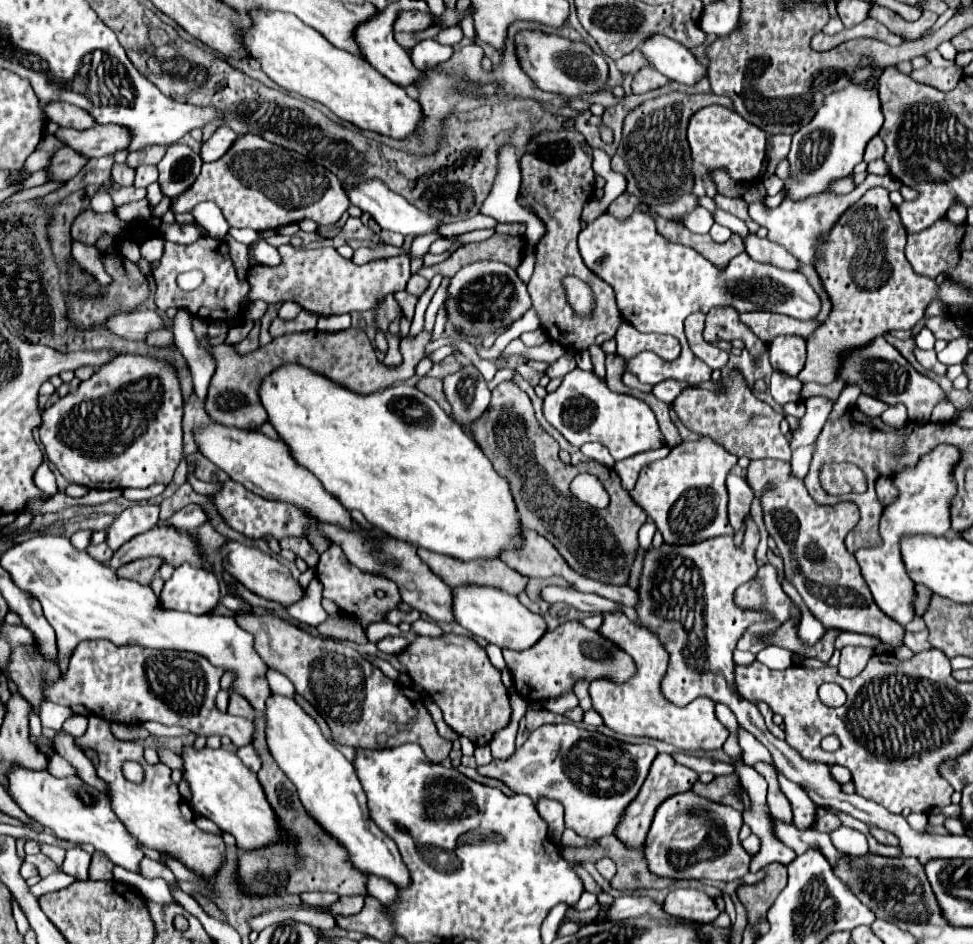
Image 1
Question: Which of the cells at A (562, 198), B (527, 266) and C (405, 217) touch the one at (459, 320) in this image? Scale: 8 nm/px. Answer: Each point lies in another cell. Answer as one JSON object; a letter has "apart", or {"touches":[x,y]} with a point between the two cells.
{"A":{"touches":[529,296]},"B":{"touches":[520,276]},"C":"apart"}

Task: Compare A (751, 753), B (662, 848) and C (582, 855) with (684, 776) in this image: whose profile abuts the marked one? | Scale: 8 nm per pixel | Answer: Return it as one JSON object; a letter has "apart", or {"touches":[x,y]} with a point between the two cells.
{"A":"apart","B":{"touches":[656,809]},"C":{"touches":[627,844]}}

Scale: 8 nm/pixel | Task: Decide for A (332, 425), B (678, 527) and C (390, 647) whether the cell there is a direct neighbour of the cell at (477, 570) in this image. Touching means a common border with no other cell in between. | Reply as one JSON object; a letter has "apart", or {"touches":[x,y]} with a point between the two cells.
{"A":{"touches":[454,557]},"B":"apart","C":"apart"}

